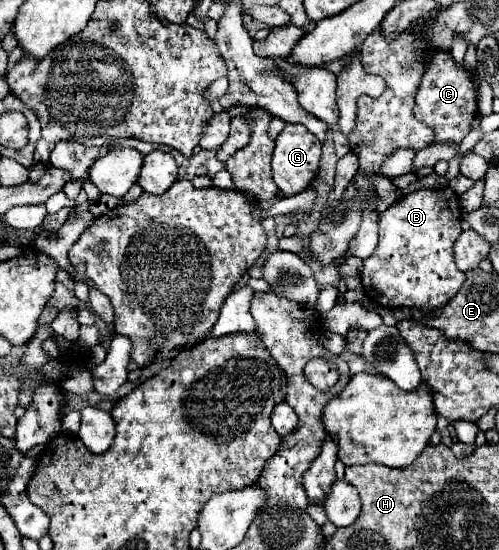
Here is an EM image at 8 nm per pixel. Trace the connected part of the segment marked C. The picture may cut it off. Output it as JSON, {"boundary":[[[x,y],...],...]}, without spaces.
{"boundary":[[[427,50],[425,60],[427,60],[427,70],[417,88],[413,114],[419,122],[433,128],[435,142],[459,144],[471,132],[471,122],[479,112],[477,108],[479,76],[467,66],[457,64],[449,50]]]}

